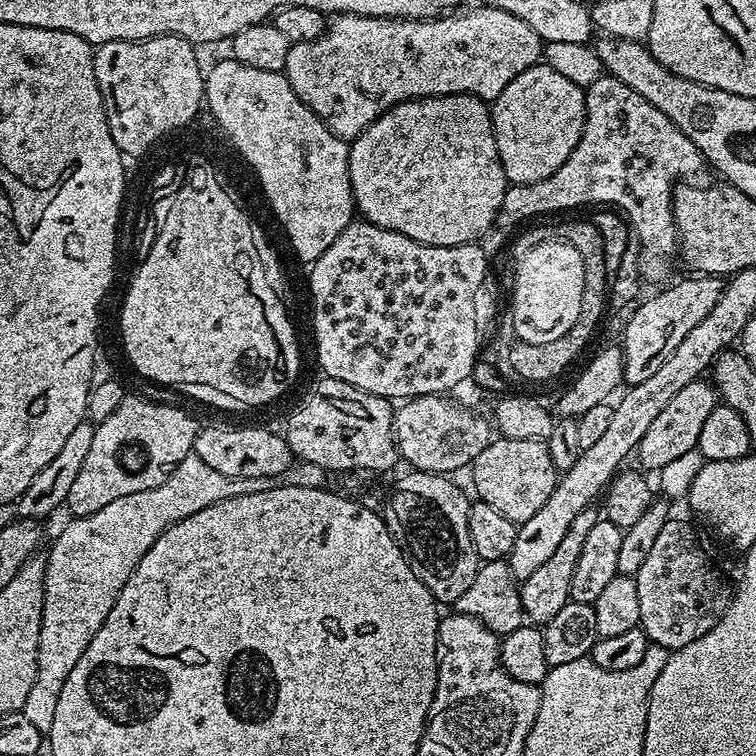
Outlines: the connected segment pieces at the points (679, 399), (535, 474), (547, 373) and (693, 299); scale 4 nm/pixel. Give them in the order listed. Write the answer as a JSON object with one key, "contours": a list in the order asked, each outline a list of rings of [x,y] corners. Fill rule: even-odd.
{"contours":[[[[707,379],[695,380],[690,382],[690,386],[678,390],[678,394],[670,398],[666,410],[662,410],[662,414],[658,414],[658,418],[654,418],[653,424],[646,429],[646,434],[642,434],[642,442],[638,442],[634,453],[635,459],[640,459],[639,467],[644,470],[659,470],[669,462],[674,462],[674,458],[696,451],[698,434],[702,434],[702,425],[717,403],[718,393]]],[[[522,438],[493,439],[473,458],[470,465],[472,484],[476,487],[476,500],[486,502],[493,510],[498,510],[505,518],[510,518],[517,526],[524,524],[542,506],[546,506],[546,498],[554,494],[558,471],[551,460],[547,443],[542,440],[523,440]]],[[[564,218],[560,225],[557,226],[555,235],[559,237],[559,239],[565,240],[570,246],[574,246],[574,250],[578,250],[578,258],[582,258],[582,266],[584,267],[584,285],[582,286],[582,310],[578,310],[578,322],[574,322],[574,326],[570,326],[570,330],[566,330],[566,334],[562,334],[562,338],[554,338],[554,342],[526,342],[525,340],[516,339],[513,342],[513,345],[510,346],[510,361],[513,366],[513,374],[516,378],[522,378],[524,380],[529,380],[532,384],[544,384],[547,380],[556,380],[560,375],[563,374],[564,371],[567,370],[568,367],[571,366],[572,363],[575,362],[576,359],[579,358],[580,355],[584,352],[584,347],[587,346],[588,343],[592,340],[592,335],[596,332],[596,327],[600,324],[600,319],[604,316],[604,310],[606,311],[606,305],[609,303],[609,295],[610,295],[610,274],[606,270],[606,250],[602,250],[602,234],[598,234],[598,226],[592,223],[591,219],[584,218],[584,220],[568,220],[572,218]]],[[[703,274],[689,275],[689,280],[680,280],[677,284],[669,283],[661,287],[649,300],[641,299],[631,309],[630,317],[624,324],[624,384],[631,386],[650,378],[676,347],[682,343],[682,338],[714,310],[718,298],[722,294],[725,281],[719,276]],[[669,287],[669,288],[668,288]],[[661,291],[661,292],[660,292]]]]}

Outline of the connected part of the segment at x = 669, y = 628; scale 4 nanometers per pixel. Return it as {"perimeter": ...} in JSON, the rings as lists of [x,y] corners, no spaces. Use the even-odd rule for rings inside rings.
{"perimeter":[[[669,518],[662,526],[642,570],[634,577],[638,586],[638,614],[640,627],[651,643],[669,650],[679,650],[702,638],[728,608],[730,588],[724,585],[720,572],[708,561],[700,549],[696,536],[688,524]]]}

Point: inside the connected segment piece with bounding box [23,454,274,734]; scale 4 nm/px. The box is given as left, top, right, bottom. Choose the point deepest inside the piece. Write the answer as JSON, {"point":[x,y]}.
{"point":[92,558]}

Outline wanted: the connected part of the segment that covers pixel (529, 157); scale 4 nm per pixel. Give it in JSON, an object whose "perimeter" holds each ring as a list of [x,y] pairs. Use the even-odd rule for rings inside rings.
{"perimeter":[[[538,62],[534,67],[522,70],[522,74],[518,74],[518,78],[514,78],[514,82],[510,82],[510,86],[506,86],[506,90],[502,90],[502,94],[491,101],[492,129],[498,146],[498,158],[509,185],[542,182],[542,178],[550,178],[550,174],[554,174],[558,166],[570,158],[584,129],[584,93],[585,89],[562,78],[558,70],[550,70],[548,64]]]}

